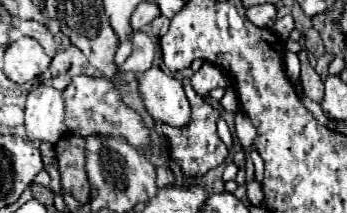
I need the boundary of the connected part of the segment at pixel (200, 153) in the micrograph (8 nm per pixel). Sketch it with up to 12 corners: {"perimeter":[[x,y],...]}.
{"perimeter":[[183,80],[191,124],[157,132],[173,142],[173,158],[189,176],[225,162],[219,112]]}

